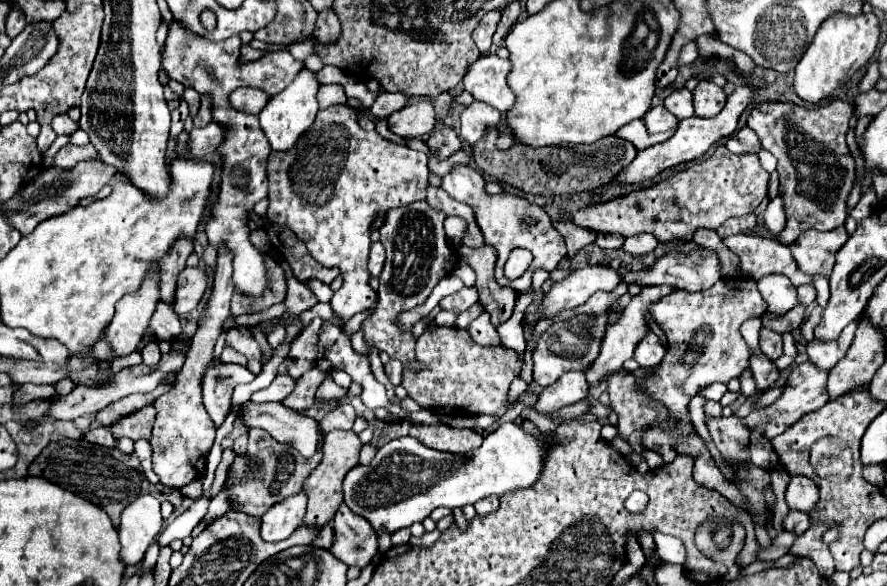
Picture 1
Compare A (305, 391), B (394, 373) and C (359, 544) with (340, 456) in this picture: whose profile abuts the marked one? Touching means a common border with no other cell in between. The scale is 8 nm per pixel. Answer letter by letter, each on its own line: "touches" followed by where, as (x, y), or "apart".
A: apart
B: apart
C: touches (336, 511)

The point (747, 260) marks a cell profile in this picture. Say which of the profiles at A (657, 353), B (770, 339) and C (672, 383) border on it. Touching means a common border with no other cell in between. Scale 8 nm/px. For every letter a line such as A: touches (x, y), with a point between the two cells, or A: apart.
A: apart
B: apart
C: touches (747, 277)

